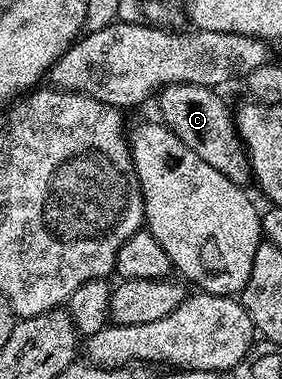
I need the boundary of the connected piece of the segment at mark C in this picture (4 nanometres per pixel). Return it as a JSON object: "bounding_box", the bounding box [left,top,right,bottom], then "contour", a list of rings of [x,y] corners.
{"bounding_box":[156,83,250,185],"contour":[[[171,83],[158,93],[156,102],[158,101],[161,113],[158,119],[171,129],[174,137],[182,141],[182,145],[186,145],[186,149],[198,153],[198,157],[202,157],[206,165],[214,165],[218,173],[230,177],[230,181],[244,185],[250,179],[248,153],[244,150],[239,131],[236,130],[233,108],[228,107],[219,95],[215,88],[193,83]]]}

